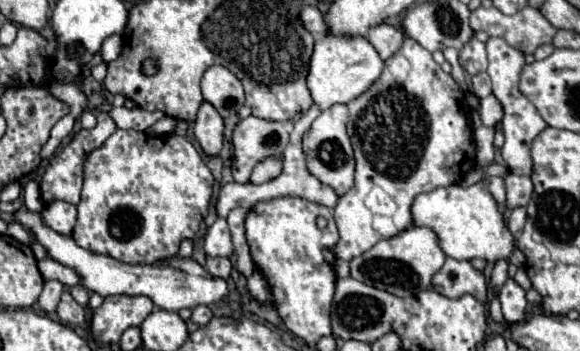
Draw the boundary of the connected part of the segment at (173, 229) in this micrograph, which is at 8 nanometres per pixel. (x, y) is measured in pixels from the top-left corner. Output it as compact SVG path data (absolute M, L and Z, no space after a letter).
M116 129L84 161L84 187L78 203L74 241L96 255L108 255L130 265L150 265L172 259L184 239L194 241L200 223L206 219L212 199L214 177L194 145L182 135L150 137L134 129Z

